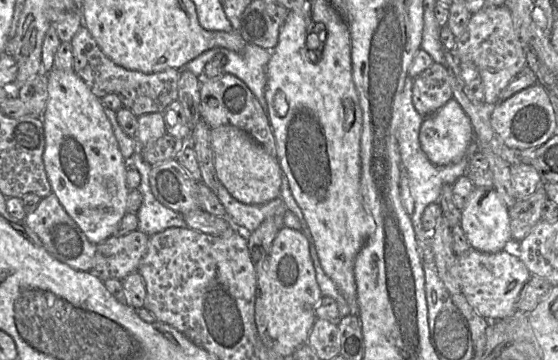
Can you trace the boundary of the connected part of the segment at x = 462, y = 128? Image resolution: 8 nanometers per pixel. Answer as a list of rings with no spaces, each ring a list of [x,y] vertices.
[[[454,98],[424,118],[419,132],[422,150],[438,166],[459,162],[473,140],[470,118]]]

